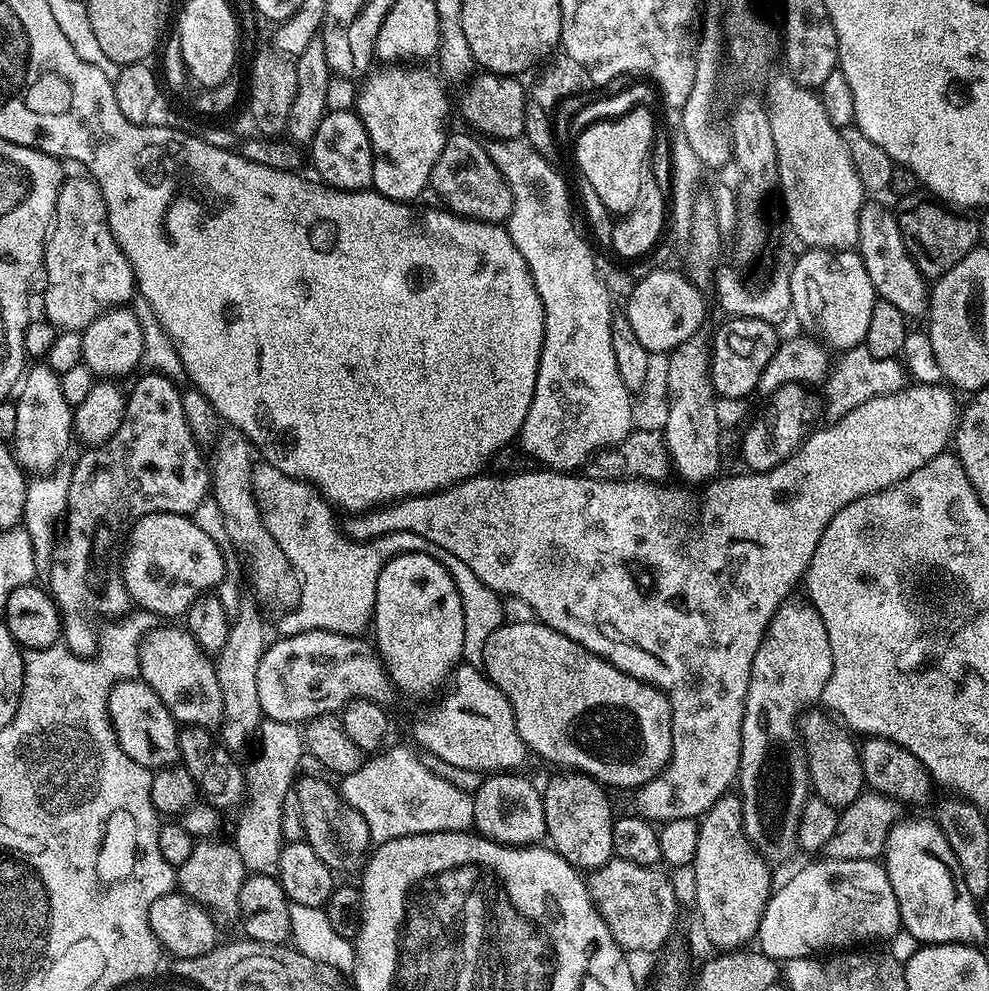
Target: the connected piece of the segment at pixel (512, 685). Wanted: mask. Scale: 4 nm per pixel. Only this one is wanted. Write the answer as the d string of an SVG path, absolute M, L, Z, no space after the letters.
M527 619L522 621L521 624L504 622L490 634L482 650L482 671L489 680L494 682L494 686L498 686L498 690L502 690L502 694L506 694L516 719L516 729L522 738L525 749L529 753L537 752L542 759L549 760L552 764L560 764L556 766L559 766L561 769L579 769L579 771L585 772L593 781L607 786L609 789L632 788L631 790L639 790L643 784L650 782L655 776L659 776L672 756L672 707L668 697L652 684L645 684L643 680L618 670L609 660L603 660L601 656L596 656L590 650L586 650L578 642L566 638L566 634L541 624L535 619Z

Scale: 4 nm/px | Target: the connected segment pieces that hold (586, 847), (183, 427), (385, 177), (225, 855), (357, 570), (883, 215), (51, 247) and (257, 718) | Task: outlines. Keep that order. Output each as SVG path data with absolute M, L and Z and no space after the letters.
M543 785L542 795L544 797L544 817L546 818L546 840L550 845L552 851L559 854L562 858L566 858L566 862L570 862L570 866L577 870L591 870L594 868L600 868L606 861L613 859L614 853L612 851L612 821L614 819L614 813L612 813L612 804L608 801L609 793L605 791L603 787L592 786L596 788L555 788L554 785Z
M148 372L126 396L122 426L118 434L101 444L99 448L84 450L73 466L67 513L63 517L64 541L59 541L53 551L50 565L52 572L51 595L62 616L62 636L71 651L87 657L94 648L94 632L88 625L87 612L102 612L112 618L129 611L130 597L124 585L123 575L112 576L112 551L116 543L125 539L133 523L155 512L195 513L196 507L210 492L210 464L200 452L201 445L190 434L186 422L186 410L182 410L182 392L176 383L160 375Z
M388 66L377 76L369 75L359 85L360 97L354 111L366 126L372 143L372 188L391 200L416 202L424 188L426 192L429 187L434 162L438 162L438 154L442 154L442 146L450 135L449 129L444 129L448 120L448 96L439 75L431 76L420 68L400 67L404 66Z
M204 838L196 843L190 858L175 869L174 880L179 891L188 896L195 904L201 904L212 915L217 925L235 925L240 919L240 903L238 894L242 894L242 886L246 871L245 857L235 844L223 844L220 838Z
M280 476L278 482L280 482L280 528L278 527L278 539L282 546L282 554L286 554L286 558L290 558L290 566L294 566L296 572L306 574L306 580L300 580L300 582L306 582L306 584L300 584L300 588L322 588L320 592L324 592L324 600L330 600L330 604L324 606L324 608L328 608L328 626L332 626L332 632L343 636L359 637L362 633L360 631L367 624L369 627L376 611L376 583L378 582L378 574L384 569L386 562L393 560L395 556L400 556L402 553L428 552L429 544L421 535L413 534L410 531L394 531L386 533L384 536L375 536L372 540L355 540L348 535L347 531L342 530L341 525L340 528L336 525L336 520L332 517L333 509L311 484L306 483L305 480L295 480L292 476Z
M871 202L861 205L856 248L866 266L866 274L870 274L870 282L877 297L890 302L890 306L898 306L898 310L902 310L905 317L913 318L912 316L919 312L921 315L927 309L930 284L913 262L912 255L904 249L904 239L896 221L896 213L889 205L888 208L884 204Z
M84 174L79 175L69 175L60 187L56 214L48 233L48 242L44 245L42 277L44 276L43 315L57 330L83 333L84 328L94 322L94 318L112 308L127 305L132 292L134 296L137 291L137 286L130 262L108 225L108 211L102 198L102 190L95 180Z
M247 598L240 604L240 609L234 612L234 619L228 626L226 646L215 653L214 663L218 674L218 686L222 686L222 710L224 719L218 729L219 739L225 748L233 754L248 744L248 739L259 733L262 723L262 713L258 702L258 662L266 647L264 640L264 616L259 612L257 601Z

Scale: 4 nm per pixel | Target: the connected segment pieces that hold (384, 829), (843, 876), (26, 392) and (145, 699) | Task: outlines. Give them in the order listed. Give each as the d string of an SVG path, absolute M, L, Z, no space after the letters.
M402 746L388 750L386 748L369 757L358 771L351 777L345 777L340 784L340 795L366 819L370 830L370 842L373 845L385 844L394 838L413 836L416 833L465 832L473 827L473 795L469 791L458 789L441 775L436 776L430 772L414 753Z
M820 858L817 864L808 864L805 868L798 869L781 888L779 885L773 891L762 914L758 948L772 960L787 962L803 956L828 954L833 950L848 950L859 945L856 944L859 940L888 942L901 928L898 898L894 894L894 886L890 886L890 878L883 863L875 860L842 862Z
M47 363L33 364L36 365L33 368L31 365L23 373L18 395L14 400L18 410L18 422L14 426L14 438L10 441L10 447L25 473L49 474L69 455L68 443L73 443L74 440L72 427L74 408L66 402L62 394L60 374L48 367Z
M119 680L110 690L108 717L122 750L126 750L138 766L146 766L149 770L169 768L180 760L180 733L176 720L145 680Z

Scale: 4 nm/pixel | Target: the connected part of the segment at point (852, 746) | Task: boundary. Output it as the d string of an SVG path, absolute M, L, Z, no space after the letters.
M816 710L805 711L798 720L798 740L804 745L804 756L808 759L810 788L827 804L833 804L837 810L843 810L846 805L861 796L866 788L864 771L860 765L861 749L852 741L853 733L837 723L827 711L812 711Z

